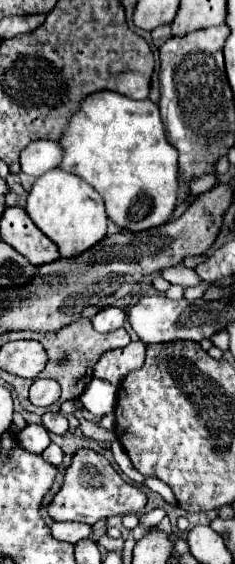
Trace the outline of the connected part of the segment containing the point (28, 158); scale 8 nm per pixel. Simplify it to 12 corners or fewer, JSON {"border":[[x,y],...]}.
{"border":[[31,141],[21,171],[41,177],[63,157],[57,141]]}

